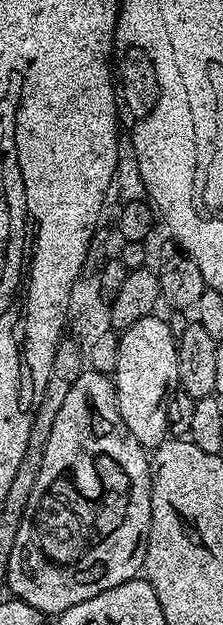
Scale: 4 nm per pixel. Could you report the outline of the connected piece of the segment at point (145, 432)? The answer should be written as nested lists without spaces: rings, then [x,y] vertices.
[[[160,315],[139,318],[119,336],[119,362],[111,377],[117,390],[119,414],[141,447],[158,448],[169,436],[167,430],[167,400],[177,384],[177,338],[171,332],[168,319]]]

